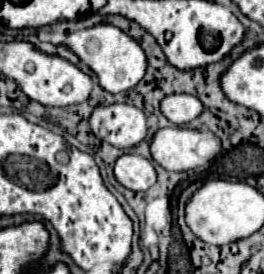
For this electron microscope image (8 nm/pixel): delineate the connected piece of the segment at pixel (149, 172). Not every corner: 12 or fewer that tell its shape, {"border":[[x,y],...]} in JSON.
{"border":[[136,153],[116,159],[114,177],[132,191],[156,183],[152,163]]}

